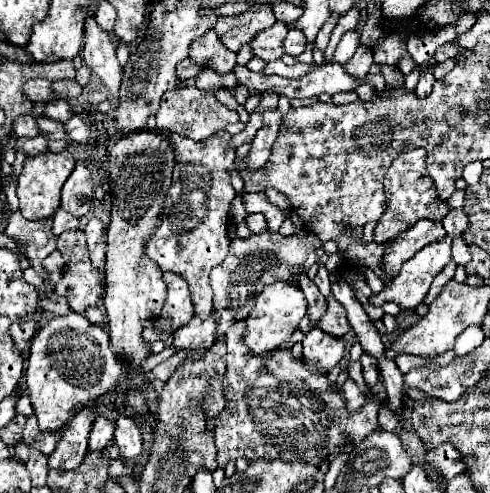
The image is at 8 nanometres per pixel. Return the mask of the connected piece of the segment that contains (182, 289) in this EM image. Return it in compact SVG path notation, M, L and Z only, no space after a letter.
M164 272L164 282L168 288L164 308L160 310L160 316L152 320L152 324L142 332L148 344L156 340L168 340L168 336L176 332L176 328L182 328L182 324L188 324L194 316L188 284L184 282L184 278L172 272Z

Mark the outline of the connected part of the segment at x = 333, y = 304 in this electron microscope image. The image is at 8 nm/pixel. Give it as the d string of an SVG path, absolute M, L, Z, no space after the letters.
M330 296L326 302L328 302L328 312L318 322L318 328L324 330L330 336L344 338L350 332L350 324L348 324L348 320L344 316L344 308L342 308L342 304L338 300L334 300L334 296Z

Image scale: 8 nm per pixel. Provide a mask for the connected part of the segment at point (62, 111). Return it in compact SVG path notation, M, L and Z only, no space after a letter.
M54 100L50 104L46 104L44 108L44 116L48 116L50 120L60 120L66 122L72 116L72 108L66 100Z

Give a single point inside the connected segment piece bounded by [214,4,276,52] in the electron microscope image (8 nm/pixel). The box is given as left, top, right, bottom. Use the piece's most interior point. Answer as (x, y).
(234, 33)

